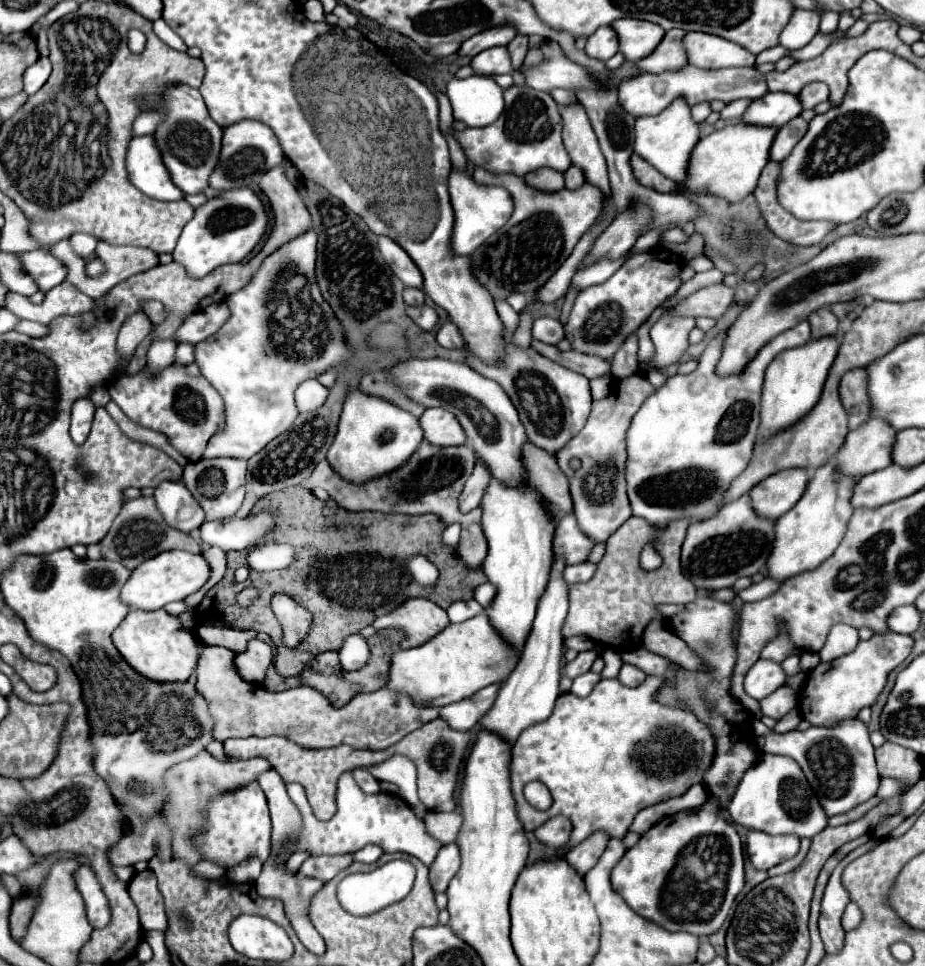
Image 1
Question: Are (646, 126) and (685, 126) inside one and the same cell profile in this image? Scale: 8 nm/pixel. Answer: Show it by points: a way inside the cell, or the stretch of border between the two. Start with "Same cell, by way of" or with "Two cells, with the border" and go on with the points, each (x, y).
Same cell, by way of (679, 129)

